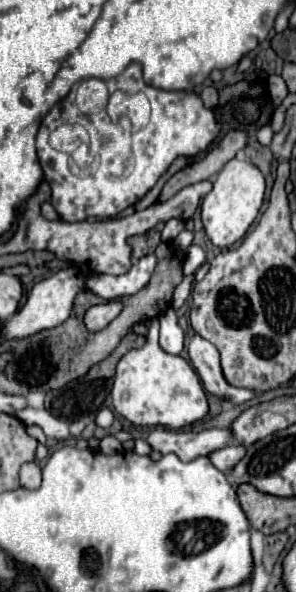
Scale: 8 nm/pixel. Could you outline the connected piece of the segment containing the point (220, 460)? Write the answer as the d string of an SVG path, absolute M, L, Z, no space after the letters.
M228 444L228 446L224 446L224 448L220 448L220 450L214 450L212 454L208 454L208 458L210 458L210 462L212 462L218 470L228 472L230 466L234 466L234 462L238 462L238 458L242 458L244 452L246 452L246 448L236 446L236 444Z

